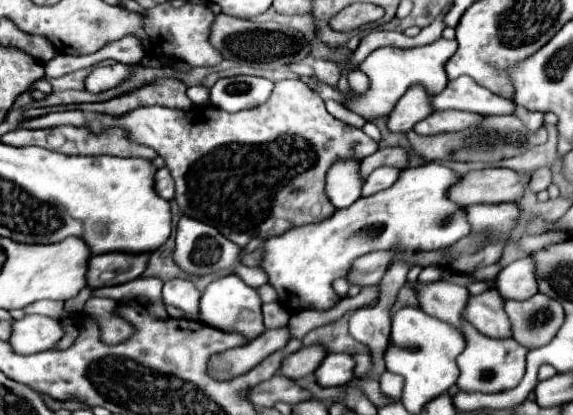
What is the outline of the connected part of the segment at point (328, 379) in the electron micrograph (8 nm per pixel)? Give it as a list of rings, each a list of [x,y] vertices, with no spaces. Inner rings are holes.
[[[330,353],[320,363],[320,367],[312,373],[314,381],[320,387],[338,387],[352,379],[354,359],[348,353]]]

